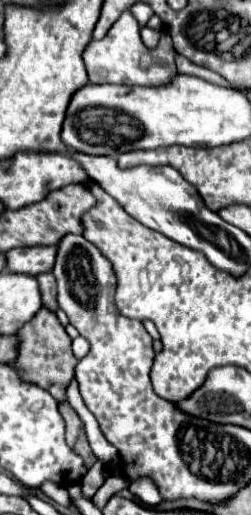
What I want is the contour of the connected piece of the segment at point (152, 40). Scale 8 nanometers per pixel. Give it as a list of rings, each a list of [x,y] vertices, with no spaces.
[[[142,27],[142,41],[146,47],[156,47],[160,41],[160,31],[150,29],[150,27]]]

